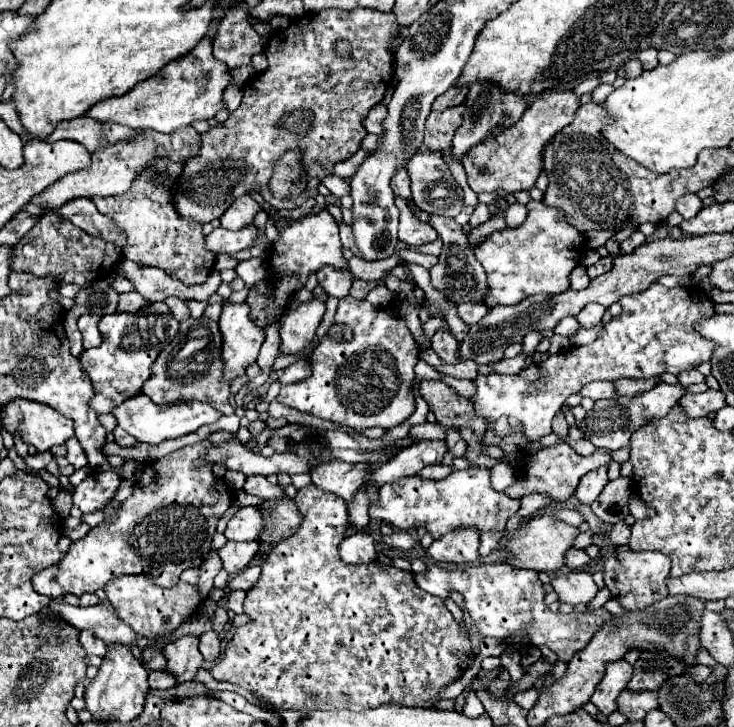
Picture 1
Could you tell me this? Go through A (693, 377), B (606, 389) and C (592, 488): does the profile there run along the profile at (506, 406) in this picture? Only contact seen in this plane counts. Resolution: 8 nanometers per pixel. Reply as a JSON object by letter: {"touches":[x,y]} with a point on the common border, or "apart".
{"A":{"touches":[686,370]},"B":{"touches":[593,381]},"C":"apart"}

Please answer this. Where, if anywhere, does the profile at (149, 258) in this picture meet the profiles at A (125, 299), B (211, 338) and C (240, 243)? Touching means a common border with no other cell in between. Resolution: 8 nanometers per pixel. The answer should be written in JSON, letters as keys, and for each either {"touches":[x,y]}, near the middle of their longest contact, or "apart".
{"A":"apart","B":"apart","C":{"touches":[207,248]}}

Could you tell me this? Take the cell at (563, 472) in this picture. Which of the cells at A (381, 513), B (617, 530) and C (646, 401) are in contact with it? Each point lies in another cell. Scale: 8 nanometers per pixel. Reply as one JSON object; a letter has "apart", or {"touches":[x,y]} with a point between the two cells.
{"A":{"touches":[511,496]},"B":"apart","C":{"touches":[602,449]}}

